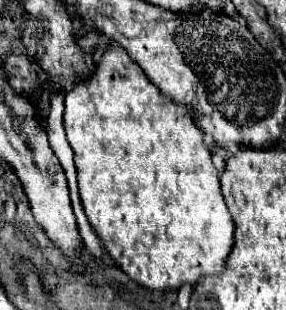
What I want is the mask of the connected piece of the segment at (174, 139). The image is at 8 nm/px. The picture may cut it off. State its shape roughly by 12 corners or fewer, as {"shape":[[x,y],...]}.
{"shape":[[112,44],[66,92],[90,226],[148,290],[222,274],[190,110]]}

